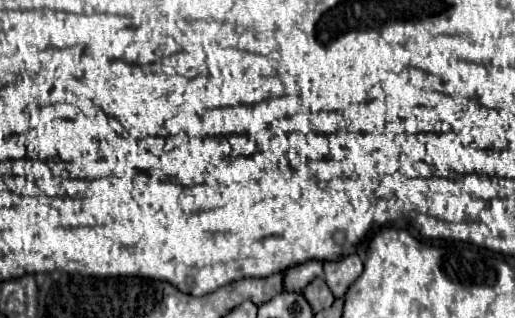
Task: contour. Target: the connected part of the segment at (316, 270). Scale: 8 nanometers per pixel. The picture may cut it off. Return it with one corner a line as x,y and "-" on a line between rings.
307,261
303,265
291,267
285,271
285,289
299,293
307,283
311,283
313,277
321,273
323,273
323,263
319,261

